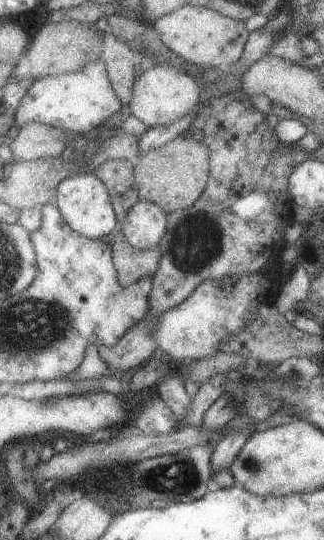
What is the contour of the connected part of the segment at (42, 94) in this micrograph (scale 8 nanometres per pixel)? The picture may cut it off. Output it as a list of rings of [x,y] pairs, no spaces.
[[[100,59],[86,65],[82,71],[44,76],[30,83],[29,93],[18,108],[17,121],[22,127],[41,121],[69,133],[90,137],[108,117],[120,112],[123,105],[125,102],[115,92],[106,62]]]

